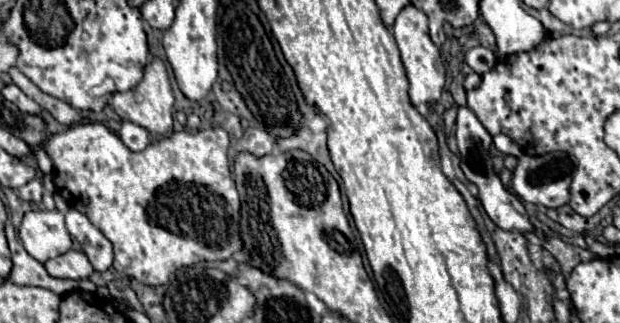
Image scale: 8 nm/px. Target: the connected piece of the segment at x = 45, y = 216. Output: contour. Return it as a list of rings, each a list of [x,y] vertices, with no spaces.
[[[54,193],[54,199],[56,211],[28,211],[18,229],[24,249],[40,263],[72,249],[72,237],[64,225],[64,215],[70,207],[60,193]]]

